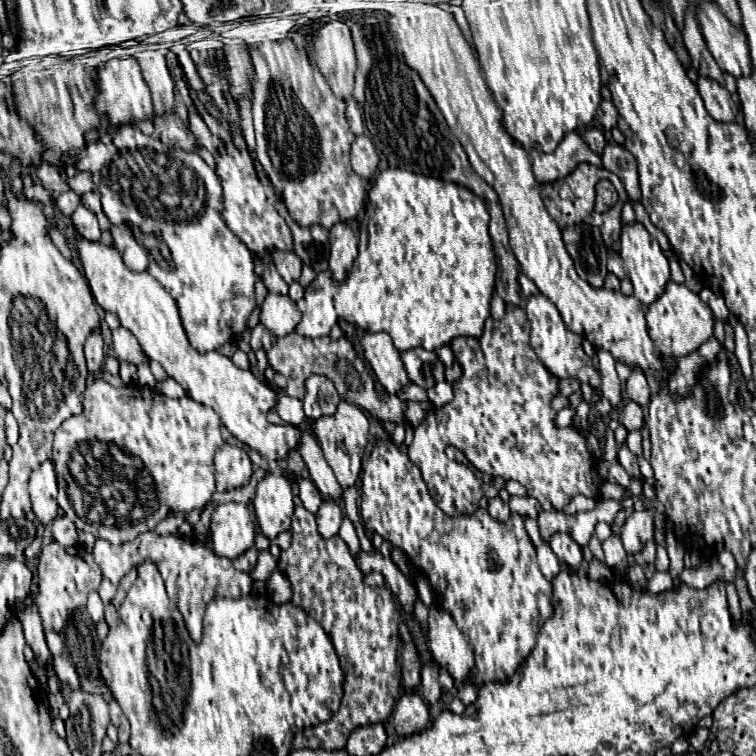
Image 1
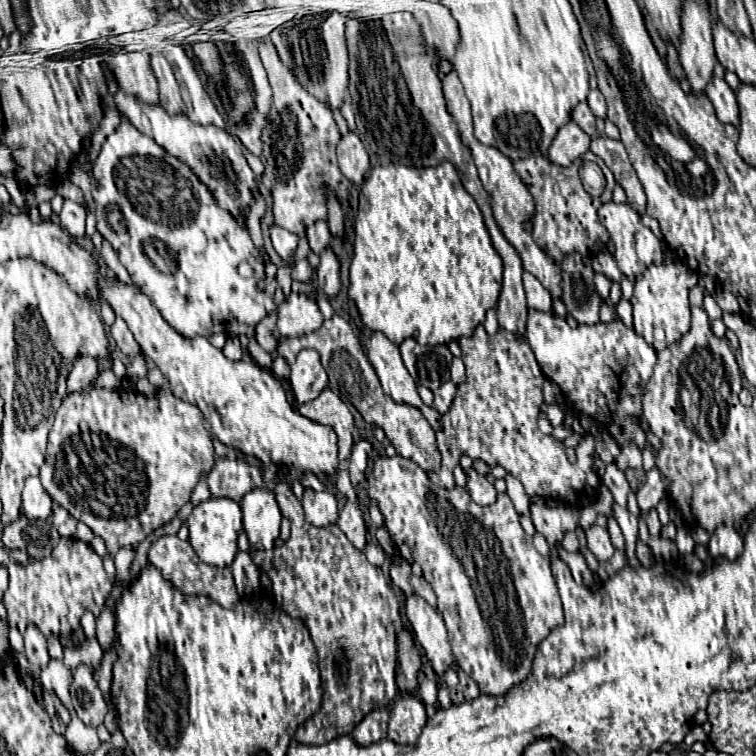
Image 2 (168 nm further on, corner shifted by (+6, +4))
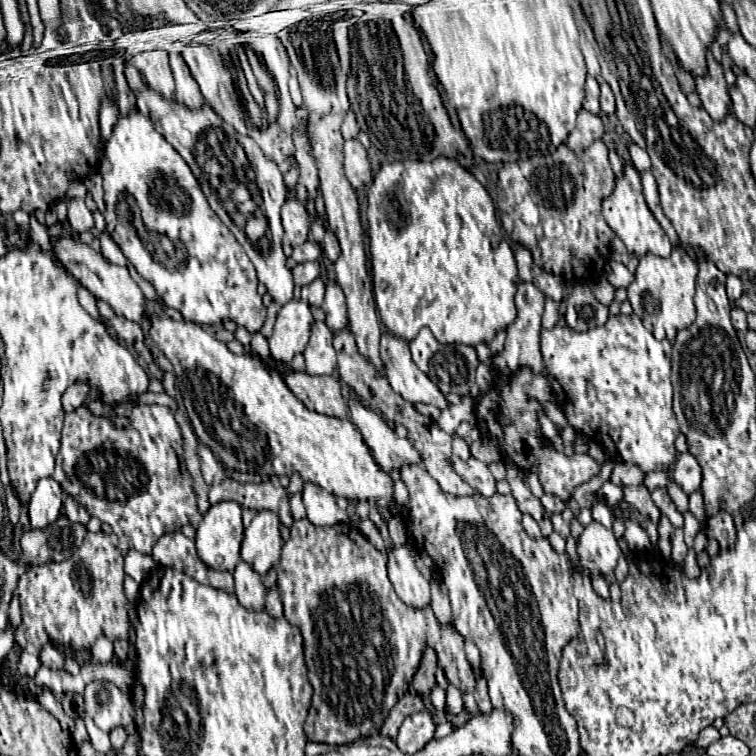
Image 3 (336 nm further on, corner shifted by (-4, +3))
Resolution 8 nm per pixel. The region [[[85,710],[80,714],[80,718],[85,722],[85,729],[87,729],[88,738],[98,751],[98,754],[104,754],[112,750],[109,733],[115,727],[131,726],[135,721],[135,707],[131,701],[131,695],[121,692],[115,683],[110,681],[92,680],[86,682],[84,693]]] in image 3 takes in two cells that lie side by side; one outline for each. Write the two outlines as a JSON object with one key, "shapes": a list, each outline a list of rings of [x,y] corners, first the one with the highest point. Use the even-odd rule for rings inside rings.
{"shapes":[[[[92,680],[86,682],[84,714],[89,715],[95,725],[109,734],[115,727],[131,726],[135,721],[135,707],[131,695],[121,692],[115,683]]],[[[81,713],[80,718],[85,722],[85,729],[87,729],[88,738],[90,738],[91,743],[95,747],[95,750],[98,751],[98,754],[104,754],[112,750],[111,741],[109,735],[101,731],[95,722],[90,719],[89,715]]]]}

